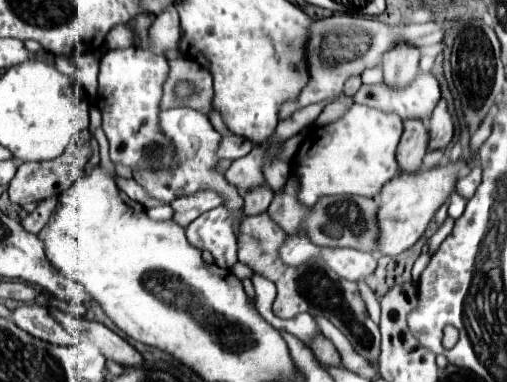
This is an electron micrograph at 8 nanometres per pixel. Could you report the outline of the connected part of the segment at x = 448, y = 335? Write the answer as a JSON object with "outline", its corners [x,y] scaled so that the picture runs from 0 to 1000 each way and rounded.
{"outline":[[[886,851],[876,859],[872,901],[880,914],[890,914],[903,893],[905,869],[899,859]]]}

